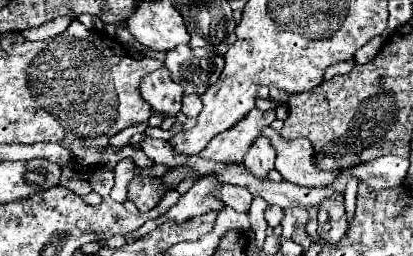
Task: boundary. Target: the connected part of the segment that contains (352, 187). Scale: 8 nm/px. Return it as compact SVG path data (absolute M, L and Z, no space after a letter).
M351 178L345 190L345 207L347 214L347 222L350 222L354 216L356 208L358 182L355 178Z

